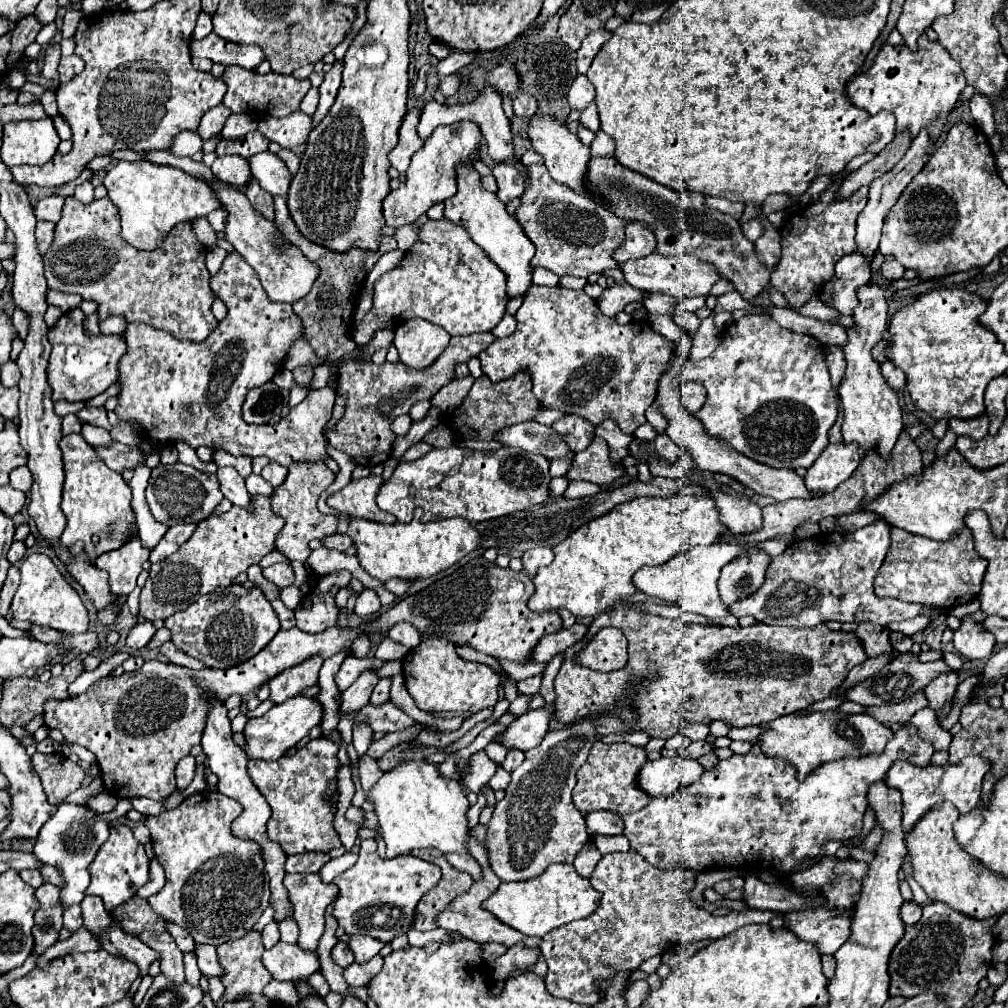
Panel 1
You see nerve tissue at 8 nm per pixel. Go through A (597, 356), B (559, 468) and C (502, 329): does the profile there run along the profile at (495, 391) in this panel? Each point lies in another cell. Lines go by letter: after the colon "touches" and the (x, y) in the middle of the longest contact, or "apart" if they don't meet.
A: touches (512, 377)
B: apart
C: apart

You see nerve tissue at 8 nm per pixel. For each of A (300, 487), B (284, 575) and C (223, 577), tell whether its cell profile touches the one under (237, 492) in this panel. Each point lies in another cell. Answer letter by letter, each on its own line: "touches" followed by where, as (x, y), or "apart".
A: apart
B: apart
C: touches (246, 510)

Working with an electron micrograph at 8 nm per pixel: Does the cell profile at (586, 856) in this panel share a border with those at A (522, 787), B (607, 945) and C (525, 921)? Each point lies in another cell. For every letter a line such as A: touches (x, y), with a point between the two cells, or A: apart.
A: touches (580, 849)
B: touches (595, 866)
C: touches (578, 873)

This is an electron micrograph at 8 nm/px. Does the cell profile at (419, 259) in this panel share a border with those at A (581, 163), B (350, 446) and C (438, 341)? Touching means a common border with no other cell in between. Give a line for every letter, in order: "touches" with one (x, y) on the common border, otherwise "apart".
A: apart
B: touches (471, 334)
C: touches (427, 321)

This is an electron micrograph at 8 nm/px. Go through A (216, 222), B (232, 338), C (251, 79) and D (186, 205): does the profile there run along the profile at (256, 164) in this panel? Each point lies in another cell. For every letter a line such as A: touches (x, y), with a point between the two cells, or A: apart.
A: apart
B: apart
C: apart
D: apart

